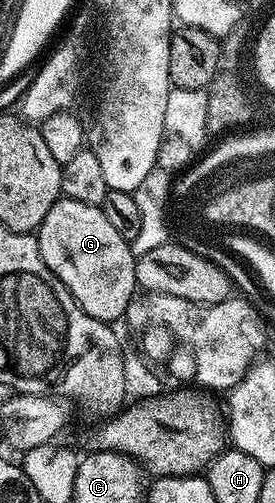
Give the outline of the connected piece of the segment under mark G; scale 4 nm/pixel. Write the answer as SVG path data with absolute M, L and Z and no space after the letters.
M63 197L57 199L40 222L36 240L42 261L46 261L48 268L70 289L83 311L107 324L111 324L112 319L125 318L138 291L137 258L132 255L130 243L114 229L100 207Z

